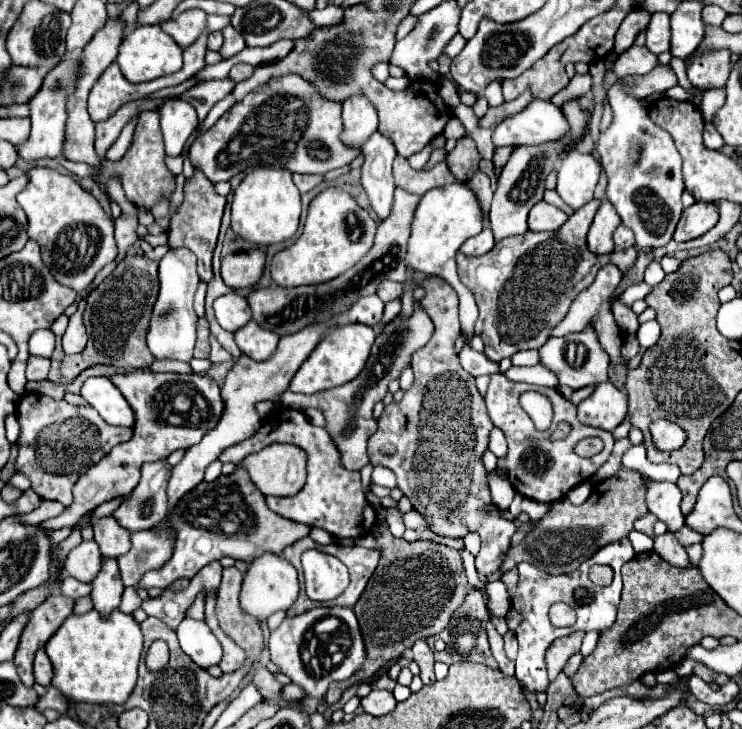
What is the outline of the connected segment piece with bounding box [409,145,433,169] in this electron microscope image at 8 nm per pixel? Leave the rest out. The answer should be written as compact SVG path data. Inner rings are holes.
M427 145L421 153L415 153L413 157L409 157L409 165L413 167L413 169L423 169L425 167L425 163L429 161L429 155L431 155L431 145Z

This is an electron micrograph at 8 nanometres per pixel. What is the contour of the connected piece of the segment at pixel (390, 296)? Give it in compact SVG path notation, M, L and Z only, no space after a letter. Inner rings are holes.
M381 281L379 287L377 287L377 295L379 295L385 303L401 297L401 291L403 291L403 285L401 285L401 283L395 283L395 281Z

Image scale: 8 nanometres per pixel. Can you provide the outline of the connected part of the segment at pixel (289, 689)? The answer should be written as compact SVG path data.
M290 683L281 690L281 697L287 700L300 700L305 695L305 691L298 685Z

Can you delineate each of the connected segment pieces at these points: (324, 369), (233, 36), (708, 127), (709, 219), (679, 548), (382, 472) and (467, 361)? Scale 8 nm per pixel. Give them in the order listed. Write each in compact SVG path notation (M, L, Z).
M345 323L335 327L309 355L309 359L299 367L295 377L291 379L289 389L293 393L317 393L325 391L329 387L339 387L351 379L355 379L361 369L367 363L371 345L375 341L375 331L369 325L359 325L359 323Z
M227 25L227 27L223 29L223 37L225 37L225 43L223 43L221 51L219 51L223 57L233 57L233 55L241 53L241 51L247 47L243 35L241 35L239 31L235 31L231 25Z
M705 123L703 129L703 143L707 149L721 149L725 145L723 137L719 135L719 131L713 127L713 123Z
M697 201L695 205L683 209L683 215L679 219L679 225L675 229L673 239L681 243L681 241L691 241L695 237L701 237L711 227L715 227L717 221L719 221L717 203Z
M665 533L661 537L657 537L657 543L653 545L653 551L665 559L667 563L671 563L673 567L679 567L679 569L687 569L691 567L691 561L685 553L685 547L675 539L673 533Z
M375 467L373 469L373 475L371 475L371 481L377 483L377 485L383 485L387 489L393 489L397 485L393 471L387 469L387 467Z
M469 341L465 343L461 355L459 355L459 361L461 361L461 367L471 373L473 377L479 377L484 375L493 375L499 373L499 365L489 361L483 353L477 353L471 349Z

